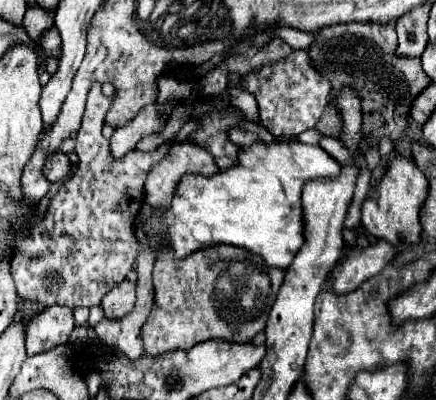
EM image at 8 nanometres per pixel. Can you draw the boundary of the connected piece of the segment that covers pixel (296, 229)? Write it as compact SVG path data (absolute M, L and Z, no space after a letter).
M300 140L284 142L256 142L248 148L240 148L238 162L212 176L186 174L176 186L176 192L168 208L152 208L152 218L148 220L146 236L152 240L154 248L162 252L166 246L174 250L174 258L186 258L188 254L216 244L234 244L262 256L270 266L288 268L292 264L300 244L302 234L302 212L300 212L300 188L312 178L332 178L338 176L340 164L324 152L320 146L302 144Z

